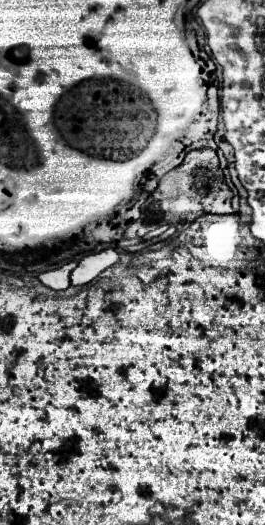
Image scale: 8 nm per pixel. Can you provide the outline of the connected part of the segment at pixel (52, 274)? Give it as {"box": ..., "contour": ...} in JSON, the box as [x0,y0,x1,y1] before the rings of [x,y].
{"box":[38,261,76,291],"contour":[[[70,261],[70,263],[64,263],[64,265],[58,267],[58,269],[40,273],[38,279],[40,279],[46,287],[50,287],[50,289],[54,289],[54,291],[62,291],[62,289],[68,289],[68,287],[70,287],[70,273],[74,271],[74,267],[76,267],[76,261]]]}

